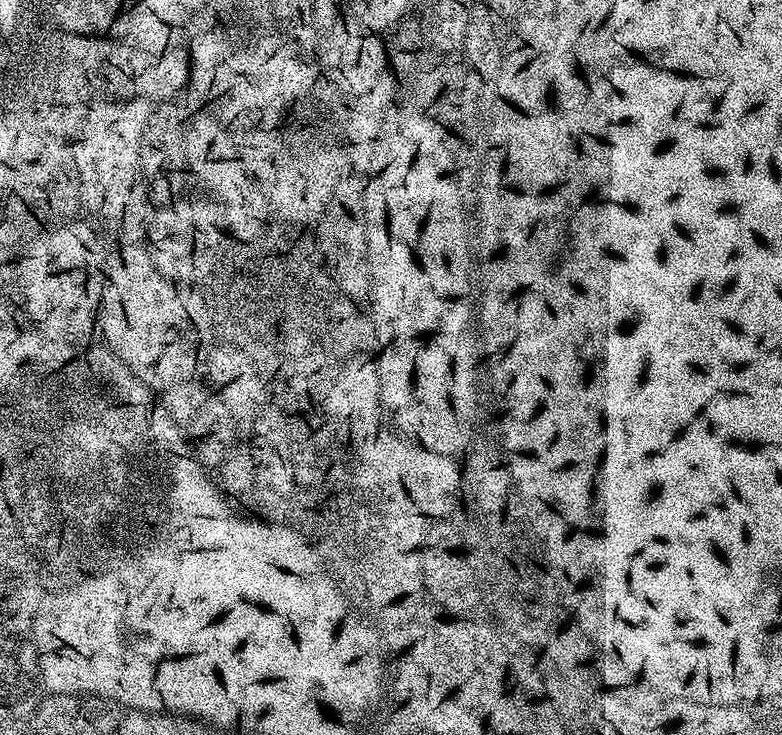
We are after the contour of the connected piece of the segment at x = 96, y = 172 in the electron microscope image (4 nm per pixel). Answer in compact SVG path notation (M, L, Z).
M143 98L128 100L104 100L93 103L88 109L84 125L80 128L74 143L71 145L74 162L78 166L80 179L80 198L85 209L89 208L104 223L103 231L113 236L120 246L140 246L145 243L150 223L148 212L148 192L146 177L140 171L140 147L142 130L146 130L149 101Z

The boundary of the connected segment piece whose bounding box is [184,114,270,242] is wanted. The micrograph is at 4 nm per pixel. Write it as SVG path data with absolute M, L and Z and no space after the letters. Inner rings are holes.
M215 115L196 116L187 121L184 129L184 162L187 171L192 171L200 179L200 184L208 188L211 199L224 213L224 226L233 241L256 240L270 224L270 209L266 194L260 185L248 174L243 160L238 155L236 141L227 127ZM233 236L233 237L232 237Z

